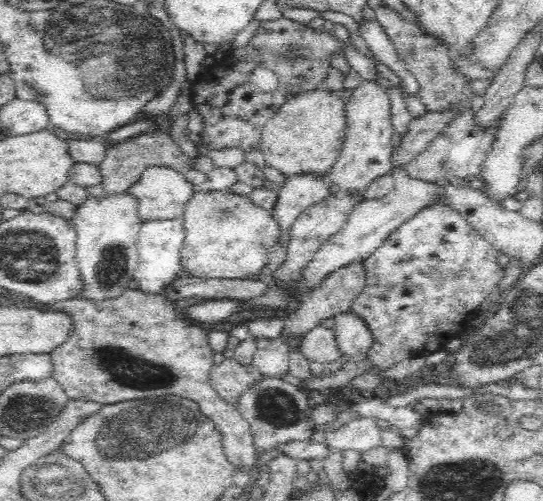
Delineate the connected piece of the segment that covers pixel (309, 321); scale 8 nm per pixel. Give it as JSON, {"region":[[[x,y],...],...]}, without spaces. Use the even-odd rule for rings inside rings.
{"region":[[[357,261],[349,264],[348,267],[336,270],[322,280],[322,284],[309,291],[303,298],[299,310],[295,314],[285,317],[285,330],[281,334],[281,339],[288,341],[291,335],[307,334],[313,327],[321,322],[321,319],[331,318],[342,312],[349,311],[353,300],[365,288],[365,265],[363,261]]]}

